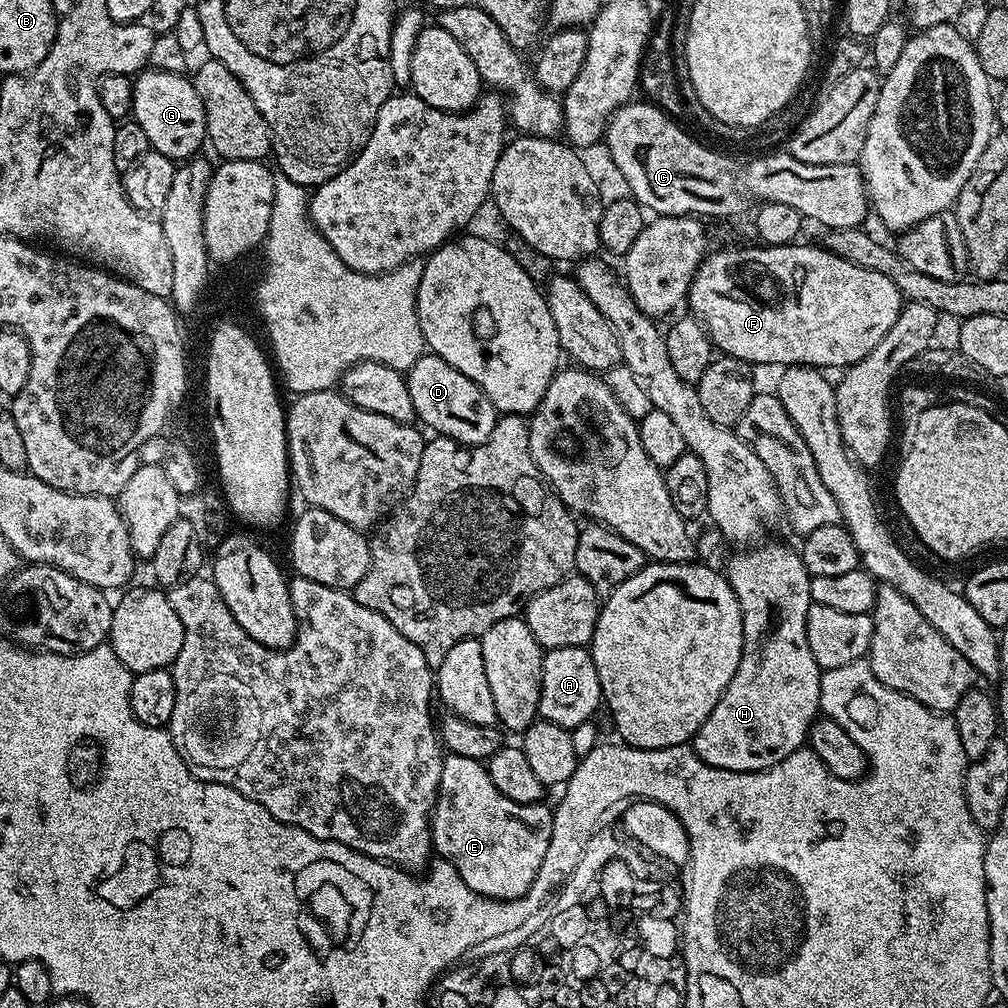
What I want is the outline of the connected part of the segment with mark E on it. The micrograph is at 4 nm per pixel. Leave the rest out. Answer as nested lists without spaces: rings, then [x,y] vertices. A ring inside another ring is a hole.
[[[445,755],[440,789],[436,795],[436,804],[432,807],[430,821],[433,849],[455,866],[462,882],[466,882],[466,886],[470,886],[470,890],[479,896],[491,896],[494,900],[516,900],[526,894],[526,890],[530,890],[552,841],[553,809],[546,805],[544,802],[514,802],[506,798],[506,794],[502,794],[494,782],[490,782],[490,774],[481,761]]]

